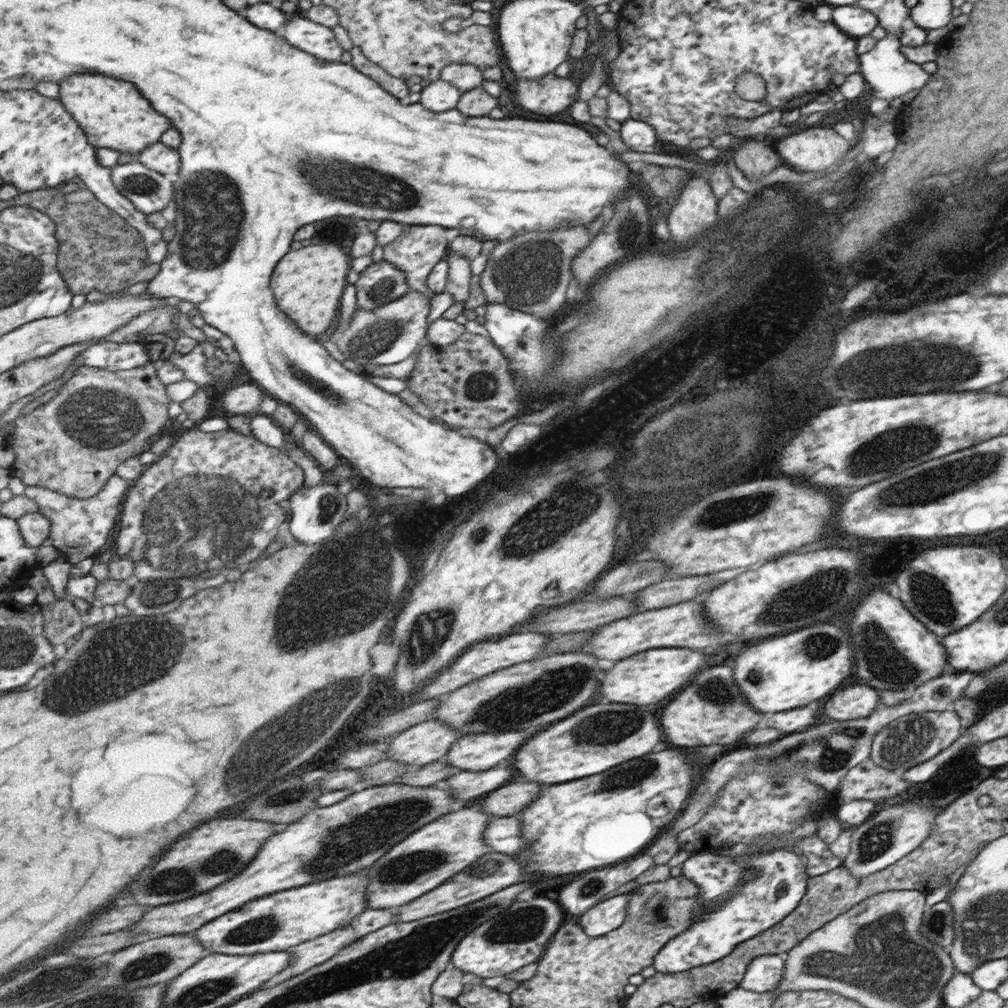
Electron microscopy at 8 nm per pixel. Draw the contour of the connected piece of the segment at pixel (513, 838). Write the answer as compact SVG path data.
M517 814L495 817L485 826L483 841L487 845L488 852L519 854L519 850L527 846L527 839L519 837L519 832L521 832L521 821Z

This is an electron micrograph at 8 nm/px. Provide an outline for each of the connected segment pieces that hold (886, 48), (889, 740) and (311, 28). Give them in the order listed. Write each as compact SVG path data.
M886 35L878 40L871 50L859 54L859 73L871 87L872 98L881 98L889 103L893 98L899 98L911 90L919 90L929 80L930 74L921 65L909 62L899 52L900 45L892 35Z
M941 710L941 712L917 712L900 716L888 722L873 738L870 744L869 757L873 764L881 768L893 771L906 771L915 765L929 761L937 756L951 742L955 743L959 738L959 718L953 710Z
M292 14L283 27L277 34L299 50L315 54L321 60L339 62L345 54L346 50L340 46L333 29L317 24L306 16Z

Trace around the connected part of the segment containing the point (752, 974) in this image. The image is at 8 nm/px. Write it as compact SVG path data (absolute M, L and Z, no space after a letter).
M767 954L750 962L738 986L742 990L762 994L774 990L784 977L785 960L782 955Z

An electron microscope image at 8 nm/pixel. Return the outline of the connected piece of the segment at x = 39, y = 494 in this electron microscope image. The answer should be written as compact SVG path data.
M116 474L95 497L70 498L41 486L28 486L25 496L37 502L41 514L51 522L50 536L53 537L54 546L67 556L69 562L77 564L85 558L96 558L97 552L105 549L105 544L109 542L109 536L115 530L117 520L121 516L121 504L124 504L123 500L132 486L133 482Z

